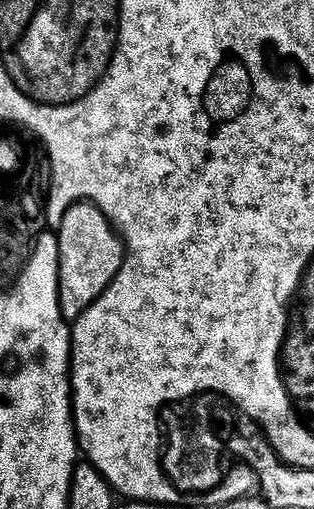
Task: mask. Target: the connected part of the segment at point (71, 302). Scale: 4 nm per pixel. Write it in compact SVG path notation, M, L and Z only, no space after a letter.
M78 202L59 222L55 235L59 242L61 263L61 312L66 321L76 322L109 288L125 265L125 242L113 223L97 207Z

